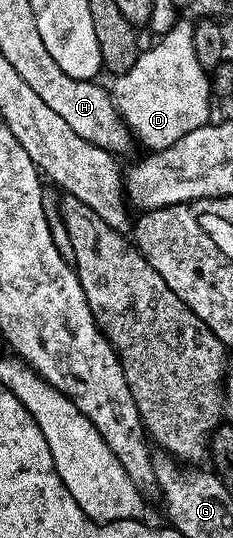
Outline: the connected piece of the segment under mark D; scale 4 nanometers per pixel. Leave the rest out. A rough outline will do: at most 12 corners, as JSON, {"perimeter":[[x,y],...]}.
{"perimeter":[[179,18],[113,80],[151,152],[211,122],[211,78]]}

